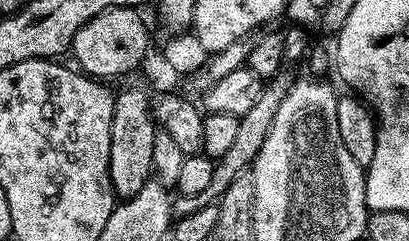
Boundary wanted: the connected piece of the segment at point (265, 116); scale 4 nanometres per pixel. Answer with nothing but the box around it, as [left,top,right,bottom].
[172,70,296,217]

